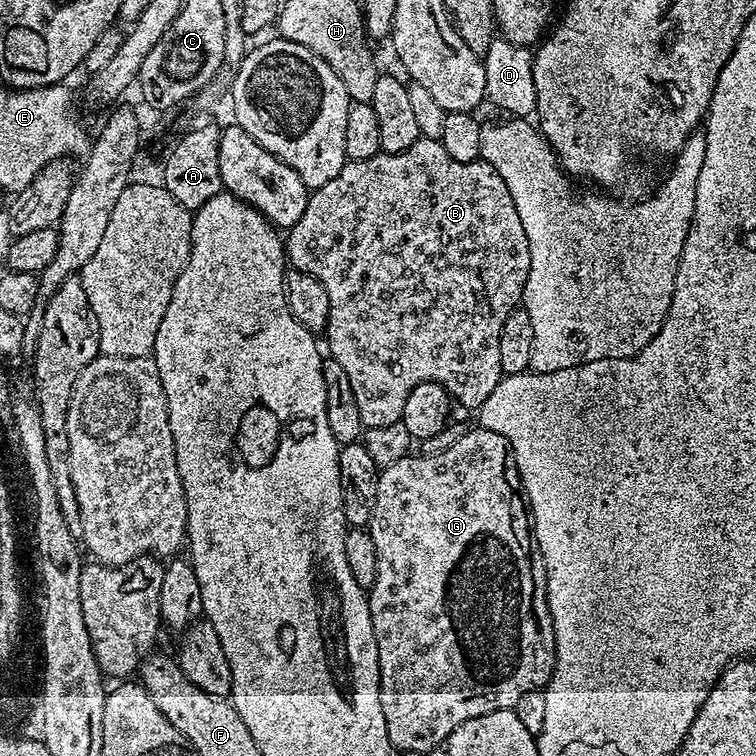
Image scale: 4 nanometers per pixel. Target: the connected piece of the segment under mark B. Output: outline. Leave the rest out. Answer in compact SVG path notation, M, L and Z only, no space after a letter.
M423 138L416 140L410 150L402 150L398 154L381 152L369 160L348 160L338 178L330 178L326 186L315 189L309 195L302 218L287 229L286 260L291 267L318 278L318 282L326 286L326 294L330 298L330 318L326 329L328 348L332 351L329 353L350 377L350 387L354 389L358 414L365 429L403 421L406 398L410 398L410 390L419 384L441 384L455 403L457 400L462 407L472 410L480 409L482 402L490 398L490 390L498 386L500 377L504 375L498 354L498 338L502 334L502 322L506 322L509 314L524 299L526 278L530 274L530 246L526 230L522 230L522 218L518 218L514 198L510 198L510 190L506 190L506 182L502 182L502 174L498 174L498 170L485 160L458 162L446 154L438 140Z

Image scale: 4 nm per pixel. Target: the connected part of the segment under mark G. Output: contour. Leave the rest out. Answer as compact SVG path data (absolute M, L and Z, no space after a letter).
M479 426L466 430L457 442L440 453L409 454L383 469L376 478L374 510L367 522L370 538L374 538L374 551L378 554L378 568L371 588L367 589L370 622L374 626L374 638L378 646L378 670L380 671L380 701L382 714L386 714L386 734L401 753L431 753L462 722L490 714L494 710L515 709L522 694L530 690L543 690L552 677L556 661L554 630L548 613L544 563L534 551L534 529L528 507L528 498L520 485L520 475L512 447L502 434Z

